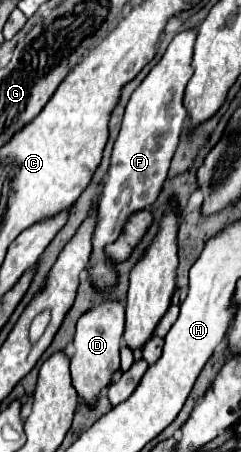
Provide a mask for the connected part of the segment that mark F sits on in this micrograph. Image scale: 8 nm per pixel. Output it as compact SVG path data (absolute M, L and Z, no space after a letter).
M184 29L182 33L178 33L170 41L162 59L152 67L152 71L138 85L138 89L132 93L126 105L122 129L114 143L106 187L98 201L98 225L92 237L94 263L90 267L90 275L98 287L112 285L116 279L114 271L110 269L110 261L104 257L104 245L118 239L122 225L134 211L146 209L154 203L168 175L170 159L178 145L180 129L186 117L182 101L184 101L186 83L190 81L192 75L194 39L196 39L196 29Z

